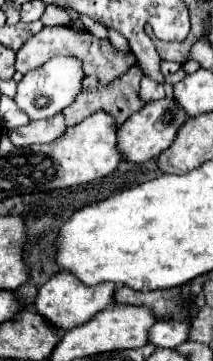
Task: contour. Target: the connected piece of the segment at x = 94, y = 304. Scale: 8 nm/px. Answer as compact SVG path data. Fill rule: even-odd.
M57 272L51 280L47 280L39 288L35 308L53 326L57 326L61 330L71 330L75 326L81 326L83 322L89 322L99 310L105 310L107 306L111 306L113 294L115 294L115 286L111 286L109 282L99 284L99 286L83 286L83 282L79 282L79 278L71 278L71 274Z

